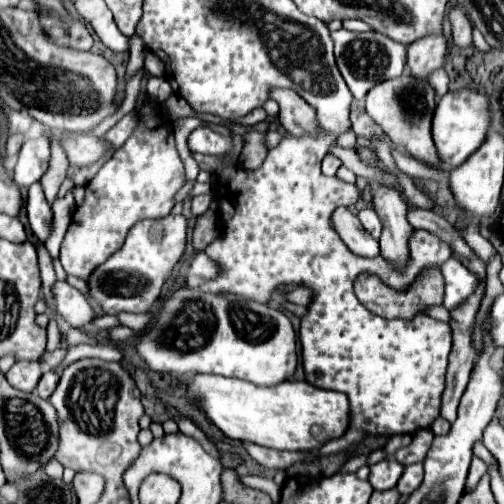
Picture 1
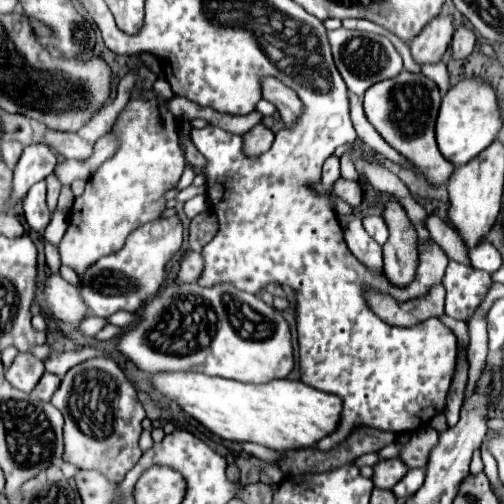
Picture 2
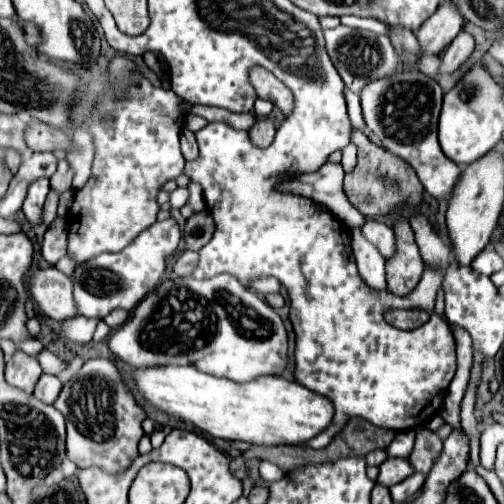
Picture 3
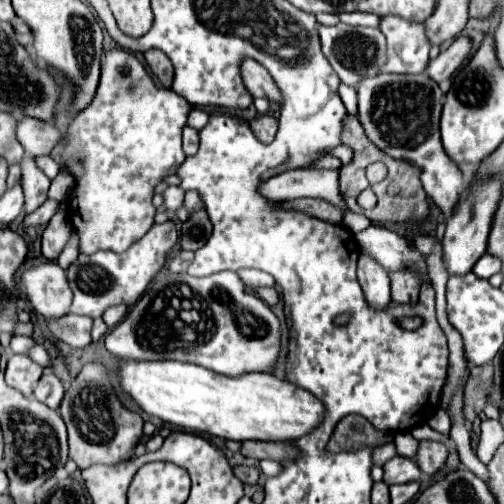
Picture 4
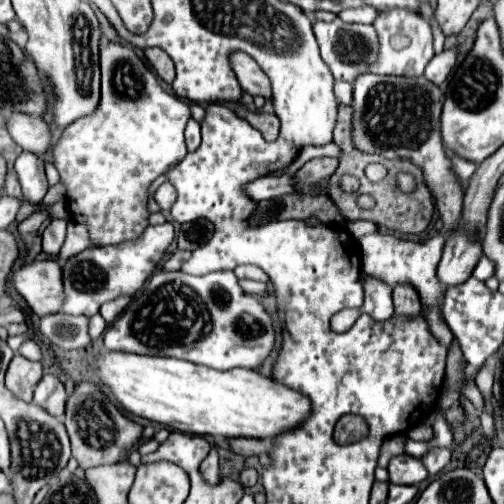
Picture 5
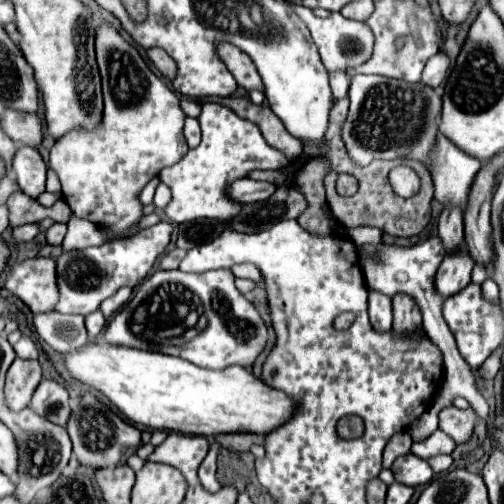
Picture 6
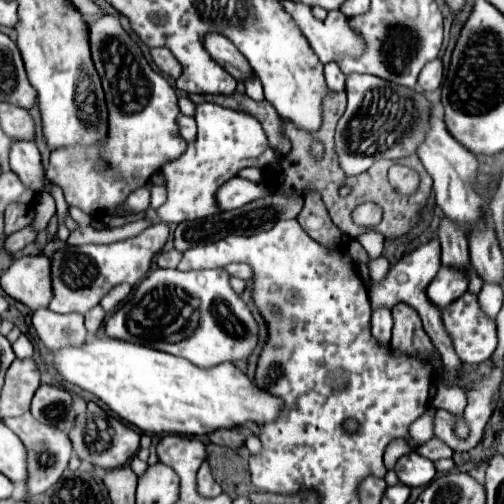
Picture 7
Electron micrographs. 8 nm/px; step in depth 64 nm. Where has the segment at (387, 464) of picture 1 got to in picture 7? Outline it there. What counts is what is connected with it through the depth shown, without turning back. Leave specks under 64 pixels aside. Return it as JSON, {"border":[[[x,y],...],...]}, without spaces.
{"border":[[[410,452],[410,454],[402,456],[396,462],[394,472],[396,472],[398,480],[406,486],[426,486],[436,476],[436,468],[434,468],[432,460],[420,456],[416,452]]]}

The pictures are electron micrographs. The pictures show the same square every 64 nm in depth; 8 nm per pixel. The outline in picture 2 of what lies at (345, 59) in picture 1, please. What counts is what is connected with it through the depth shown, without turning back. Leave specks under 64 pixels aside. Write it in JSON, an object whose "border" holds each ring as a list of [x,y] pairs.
{"border":[[[338,28],[338,30],[328,32],[328,40],[332,46],[332,54],[334,54],[334,62],[336,62],[338,72],[342,74],[348,90],[352,94],[356,94],[358,98],[362,98],[364,92],[372,84],[386,80],[386,78],[394,78],[402,72],[402,56],[398,54],[398,50],[392,46],[392,42],[386,36]]]}

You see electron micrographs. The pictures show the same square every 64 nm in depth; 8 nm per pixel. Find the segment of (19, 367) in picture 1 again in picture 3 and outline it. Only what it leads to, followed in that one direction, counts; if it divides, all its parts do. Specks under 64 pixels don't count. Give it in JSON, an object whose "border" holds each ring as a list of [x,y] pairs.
{"border":[[[16,352],[6,362],[6,382],[32,394],[38,378],[42,376],[42,368],[34,356],[28,356],[26,352]]]}

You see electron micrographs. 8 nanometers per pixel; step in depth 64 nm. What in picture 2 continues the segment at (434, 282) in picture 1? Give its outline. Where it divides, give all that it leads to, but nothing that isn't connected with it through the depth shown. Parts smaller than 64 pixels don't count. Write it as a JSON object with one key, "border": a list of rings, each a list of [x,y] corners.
{"border":[[[434,284],[428,296],[424,298],[420,296],[408,302],[392,300],[392,296],[384,296],[382,292],[372,292],[372,288],[368,288],[364,296],[368,296],[368,306],[372,308],[372,312],[376,312],[378,318],[394,326],[414,326],[420,320],[440,316],[444,312],[444,286],[442,284]]]}

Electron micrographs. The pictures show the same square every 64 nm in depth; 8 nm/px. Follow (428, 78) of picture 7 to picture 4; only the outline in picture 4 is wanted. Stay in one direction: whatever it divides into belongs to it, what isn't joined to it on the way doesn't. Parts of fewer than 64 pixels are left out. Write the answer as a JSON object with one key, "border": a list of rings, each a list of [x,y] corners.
{"border":[[[458,36],[450,44],[450,48],[440,52],[440,56],[430,62],[430,66],[426,70],[428,76],[436,82],[442,82],[442,80],[450,78],[468,58],[470,50],[472,50],[472,40],[466,38],[466,36]]]}

